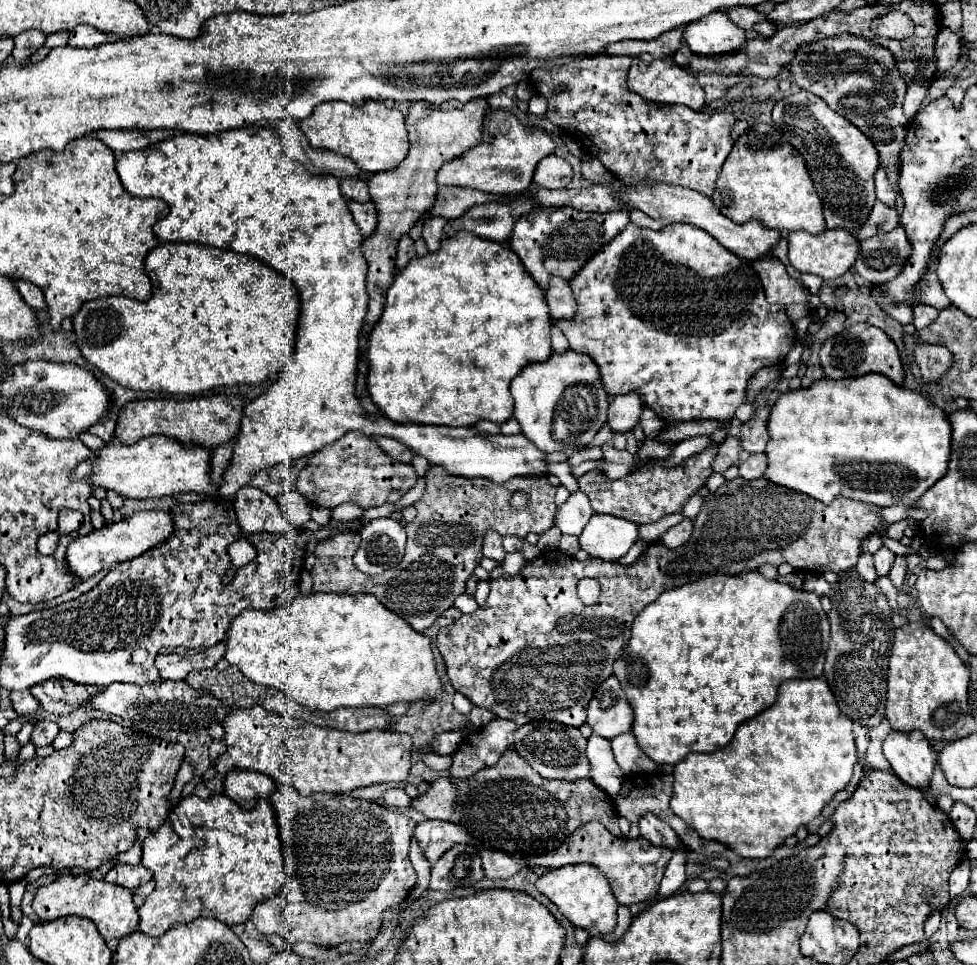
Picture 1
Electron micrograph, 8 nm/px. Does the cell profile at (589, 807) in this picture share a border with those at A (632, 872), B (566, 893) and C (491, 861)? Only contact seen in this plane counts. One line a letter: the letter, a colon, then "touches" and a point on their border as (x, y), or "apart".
A: touches (568, 837)
B: apart
C: touches (503, 851)

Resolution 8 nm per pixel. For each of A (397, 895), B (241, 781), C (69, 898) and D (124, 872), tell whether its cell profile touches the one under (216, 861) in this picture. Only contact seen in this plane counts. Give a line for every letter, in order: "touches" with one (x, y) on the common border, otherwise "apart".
A: touches (282, 854)
B: touches (241, 806)
C: touches (139, 918)
D: touches (147, 868)

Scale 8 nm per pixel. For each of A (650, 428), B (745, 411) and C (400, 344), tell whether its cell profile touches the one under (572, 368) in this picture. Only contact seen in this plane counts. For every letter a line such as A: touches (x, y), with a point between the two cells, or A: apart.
A: apart
B: apart
C: touches (517, 374)

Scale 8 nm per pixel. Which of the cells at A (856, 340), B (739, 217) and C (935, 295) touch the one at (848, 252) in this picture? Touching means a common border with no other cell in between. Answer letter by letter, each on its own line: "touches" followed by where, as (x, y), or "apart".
A: apart
B: touches (807, 231)
C: apart

